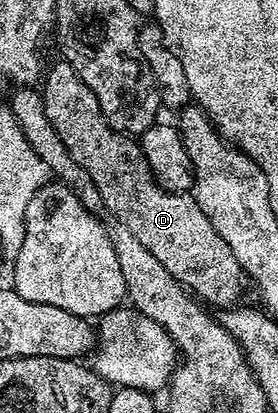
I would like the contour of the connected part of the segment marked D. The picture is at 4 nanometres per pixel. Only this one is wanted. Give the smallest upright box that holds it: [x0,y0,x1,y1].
[42,60,246,308]

